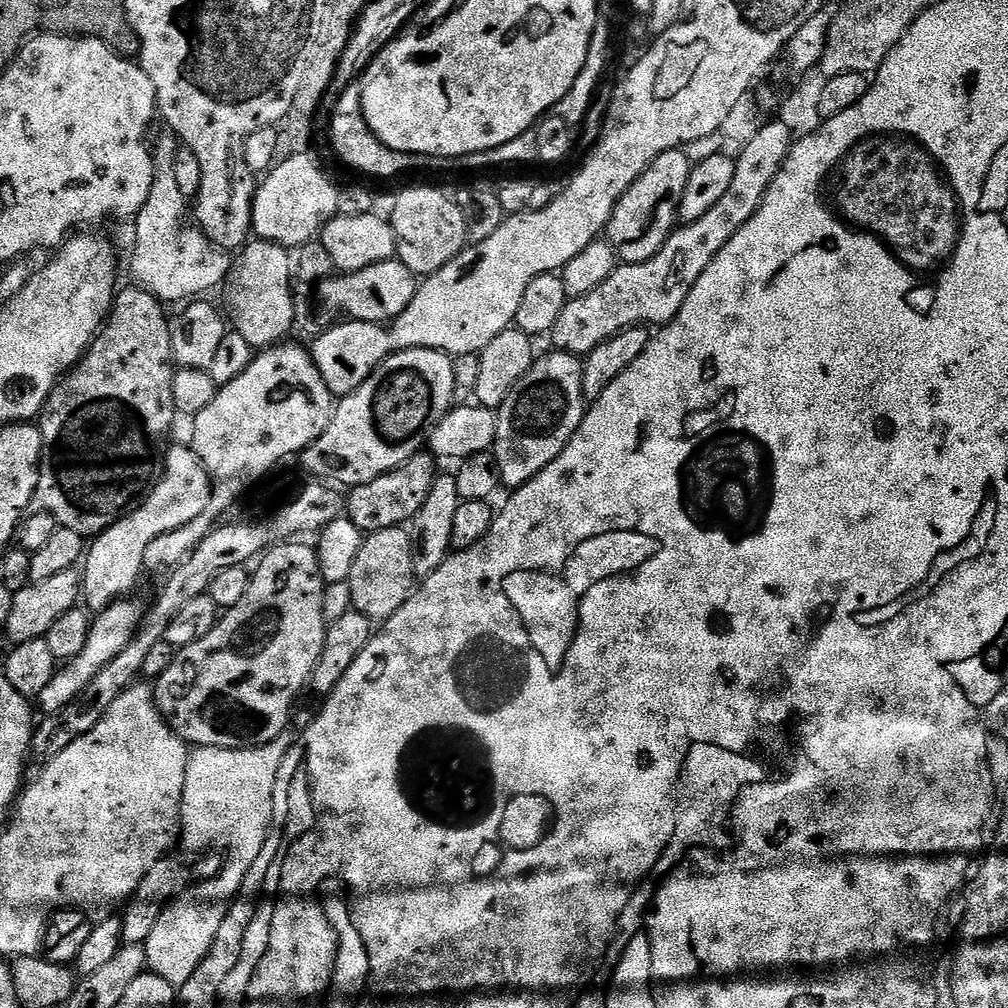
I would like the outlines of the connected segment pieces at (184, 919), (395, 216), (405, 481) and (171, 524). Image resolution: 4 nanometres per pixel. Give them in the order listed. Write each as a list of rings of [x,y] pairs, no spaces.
[[[173,899],[161,911],[154,930],[150,930],[148,939],[143,943],[147,971],[166,978],[166,982],[173,986],[185,984],[216,941],[222,919],[221,913],[216,913],[216,910],[216,904],[180,904],[177,899]]]
[[[408,188],[404,193],[401,194],[400,197],[397,198],[396,201],[392,204],[392,216],[390,215],[390,223],[392,225],[392,229],[394,230],[394,234],[396,235],[396,256],[403,264],[405,264],[410,271],[413,272],[417,278],[427,278],[439,270],[442,266],[446,266],[449,264],[452,259],[456,256],[459,256],[461,252],[465,251],[466,245],[464,244],[467,240],[470,240],[470,233],[468,230],[468,222],[466,219],[466,213],[461,207],[459,203],[455,204],[454,201],[451,200],[450,197],[447,196],[444,192],[439,192],[436,188]]]
[[[428,454],[411,456],[401,468],[382,474],[368,484],[358,484],[346,496],[346,516],[361,533],[381,532],[384,528],[404,526],[416,516],[431,492],[431,486],[438,475],[433,457]]]
[[[176,444],[169,452],[167,449],[162,456],[162,468],[160,481],[142,503],[87,545],[82,560],[82,600],[93,613],[103,612],[109,604],[131,593],[128,591],[139,582],[140,571],[145,571],[146,546],[150,542],[178,531],[186,522],[194,522],[210,502],[211,479],[191,447]]]

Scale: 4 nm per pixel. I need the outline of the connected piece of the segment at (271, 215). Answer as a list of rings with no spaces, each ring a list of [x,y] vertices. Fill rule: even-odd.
[[[305,154],[279,161],[263,177],[264,185],[261,183],[255,189],[251,231],[259,239],[271,240],[288,250],[296,250],[315,241],[320,229],[337,215],[339,210],[337,185],[324,184],[324,179],[329,177],[329,173],[325,169],[320,169],[310,157],[311,155]],[[296,204],[300,204],[300,208],[308,208],[308,212],[292,212]]]

